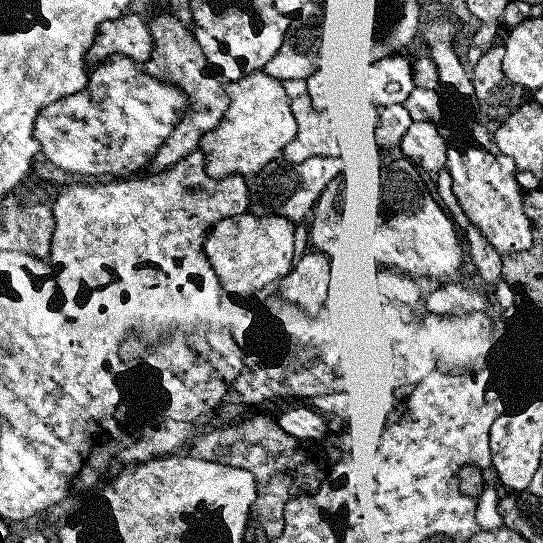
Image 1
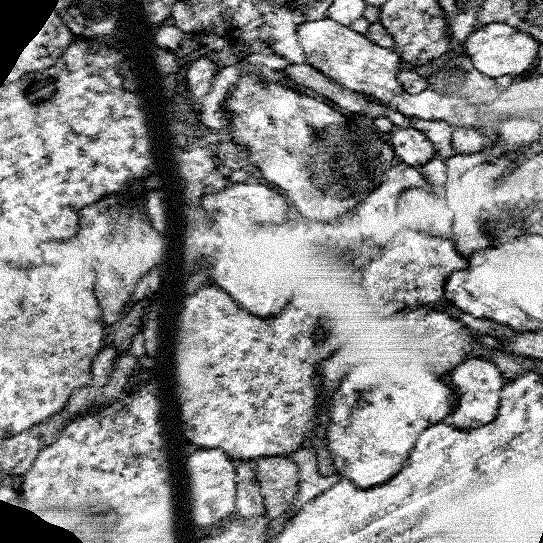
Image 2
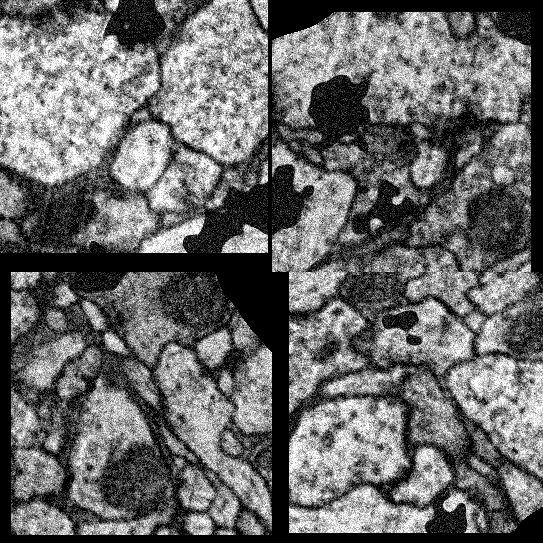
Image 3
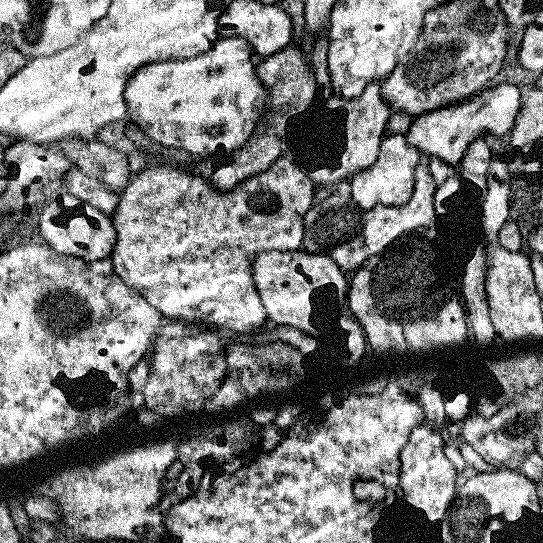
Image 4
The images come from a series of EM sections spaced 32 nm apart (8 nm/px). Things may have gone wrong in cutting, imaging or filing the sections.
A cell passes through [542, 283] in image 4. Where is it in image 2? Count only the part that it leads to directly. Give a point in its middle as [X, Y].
[378, 35]

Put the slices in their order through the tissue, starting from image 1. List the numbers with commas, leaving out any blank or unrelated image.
1, 3, 2, 4

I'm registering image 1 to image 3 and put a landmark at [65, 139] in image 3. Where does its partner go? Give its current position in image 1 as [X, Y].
[10, 351]

